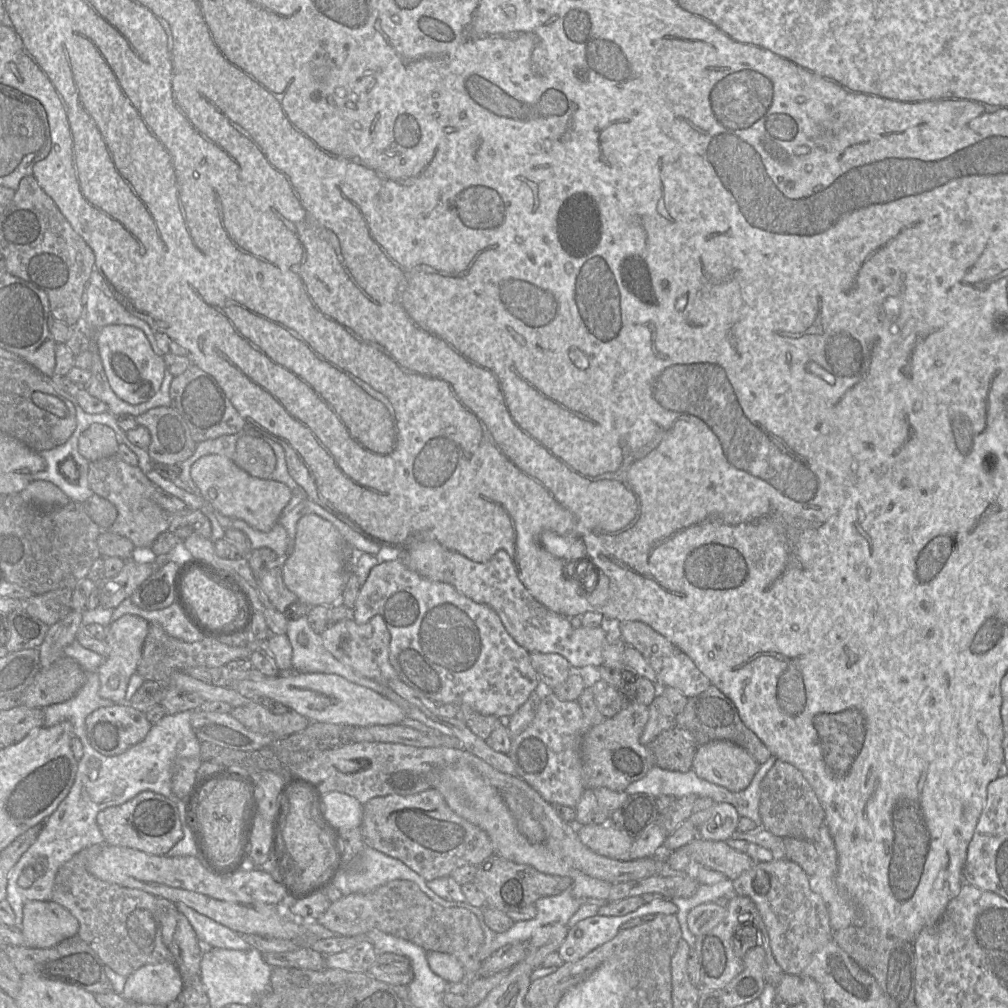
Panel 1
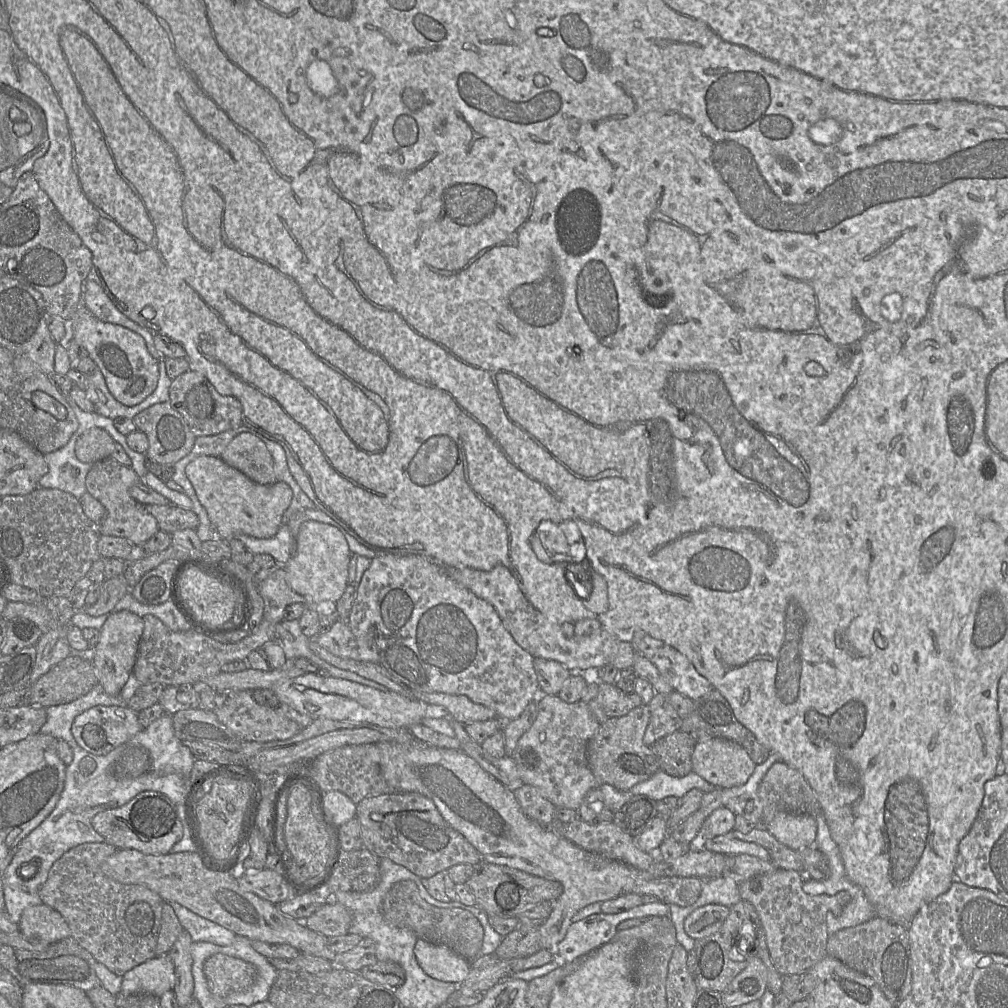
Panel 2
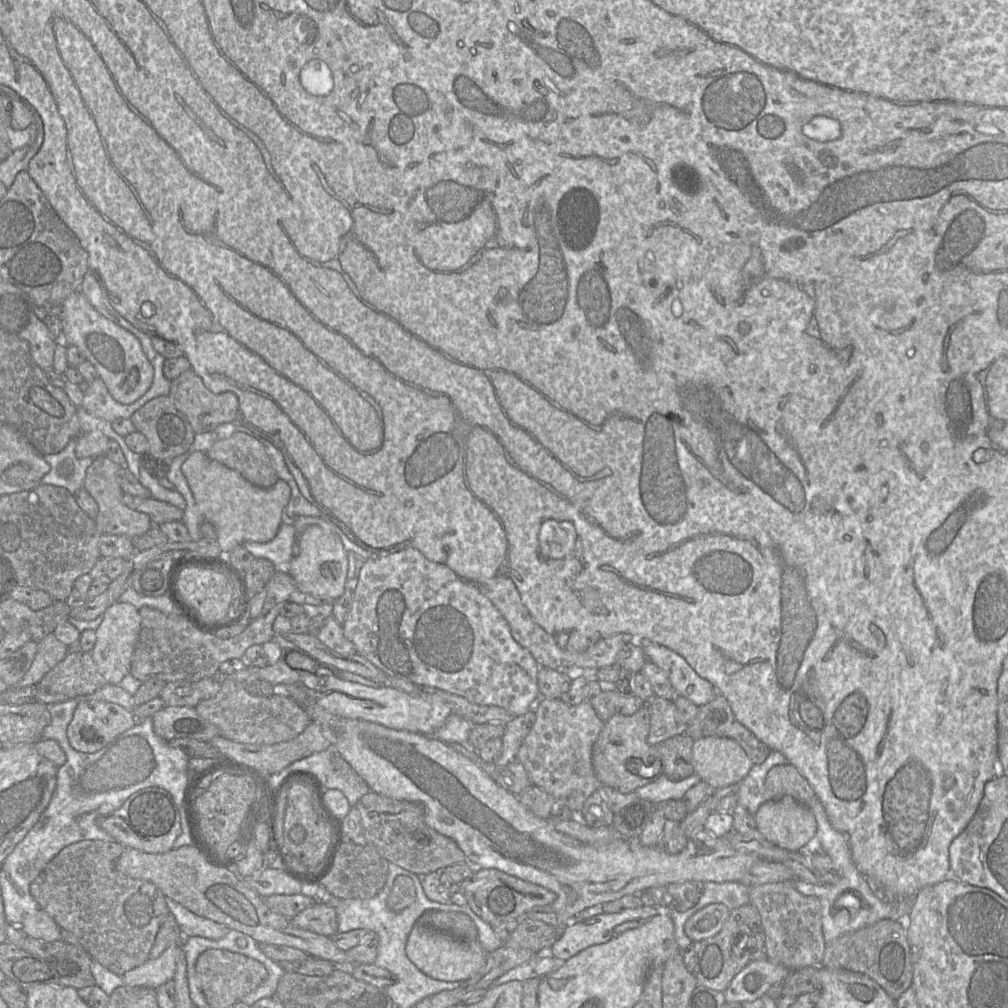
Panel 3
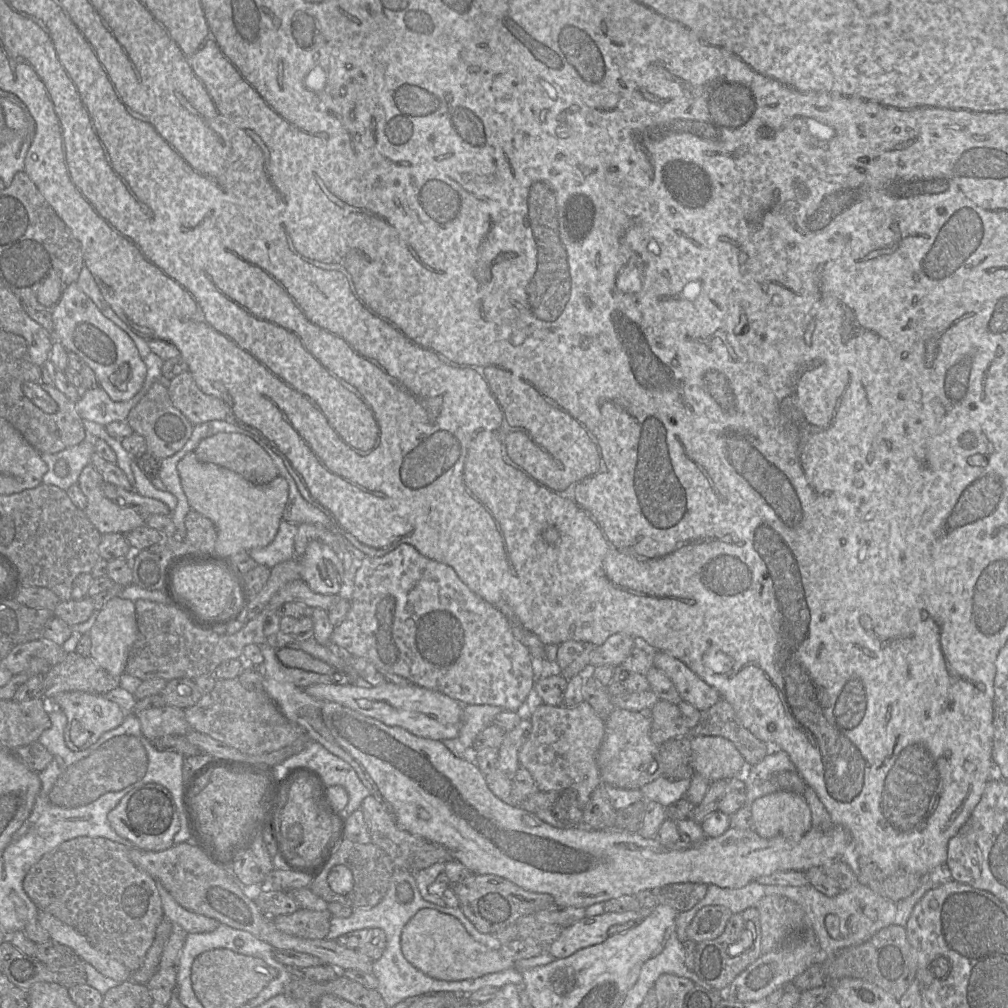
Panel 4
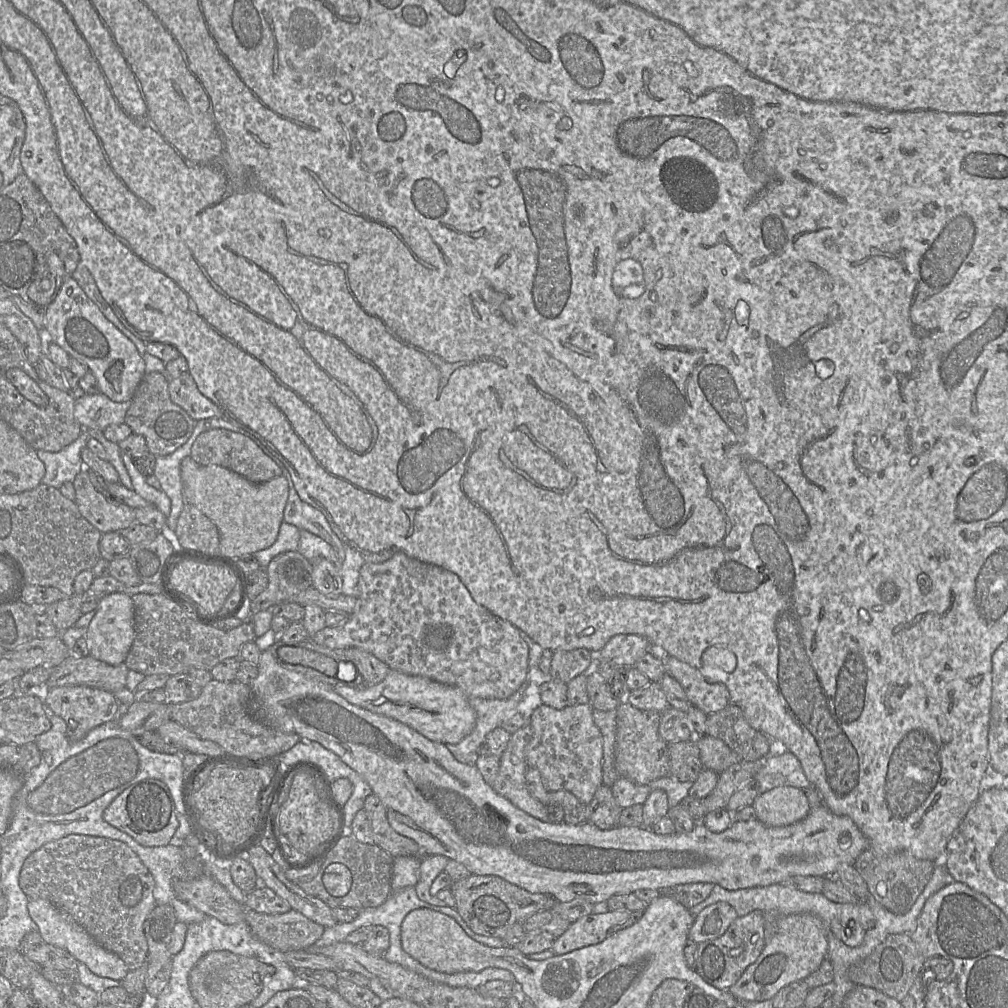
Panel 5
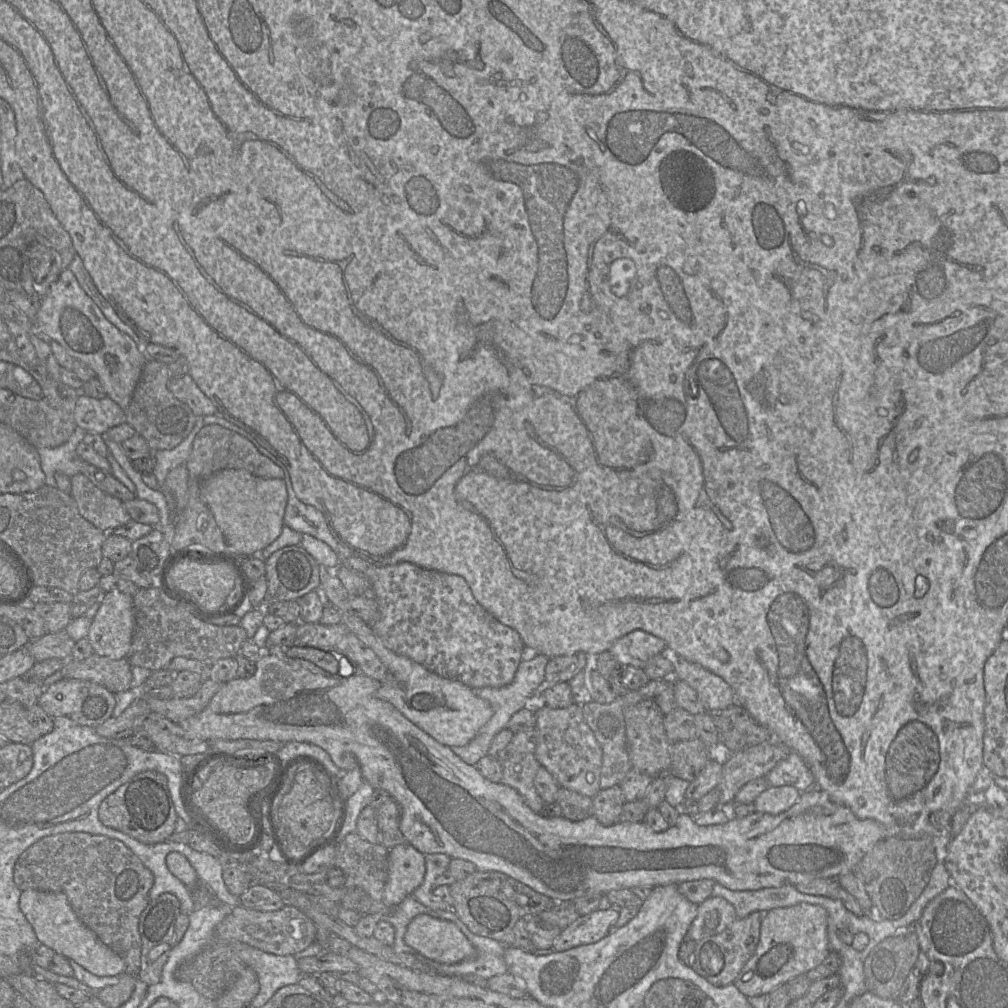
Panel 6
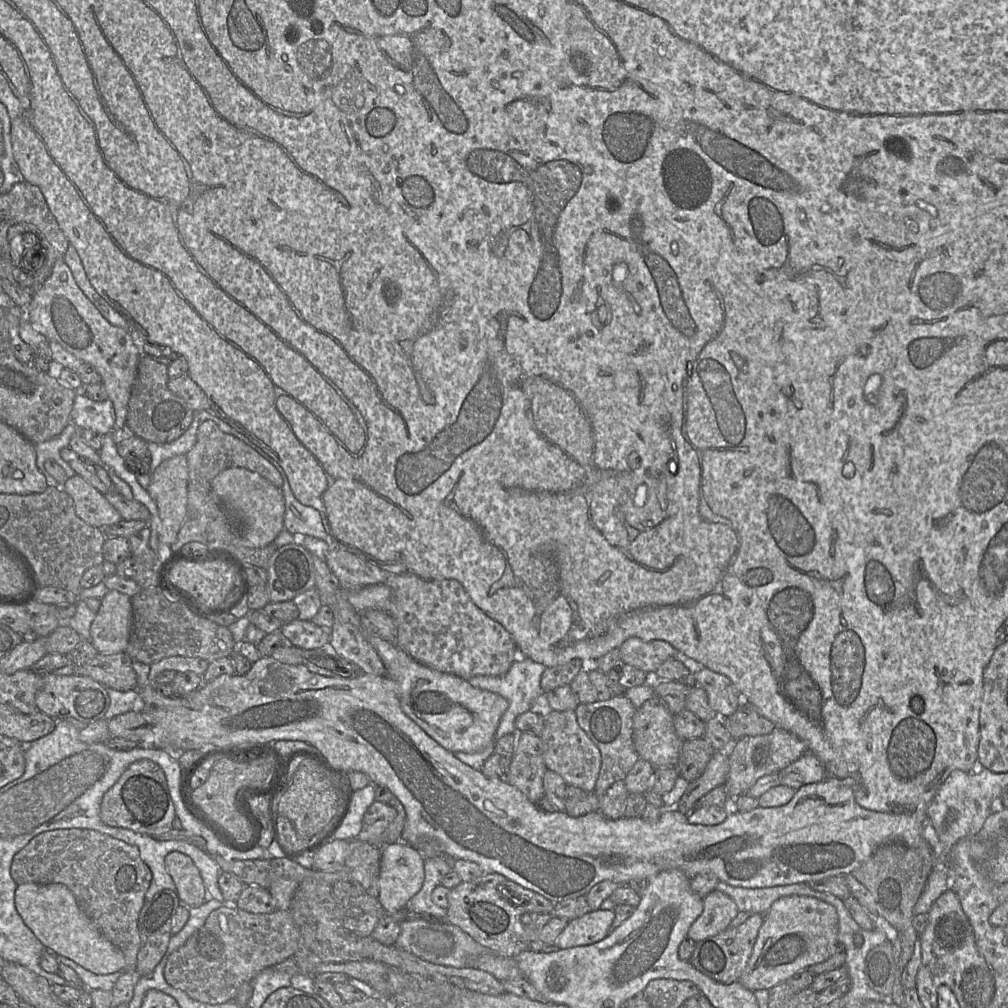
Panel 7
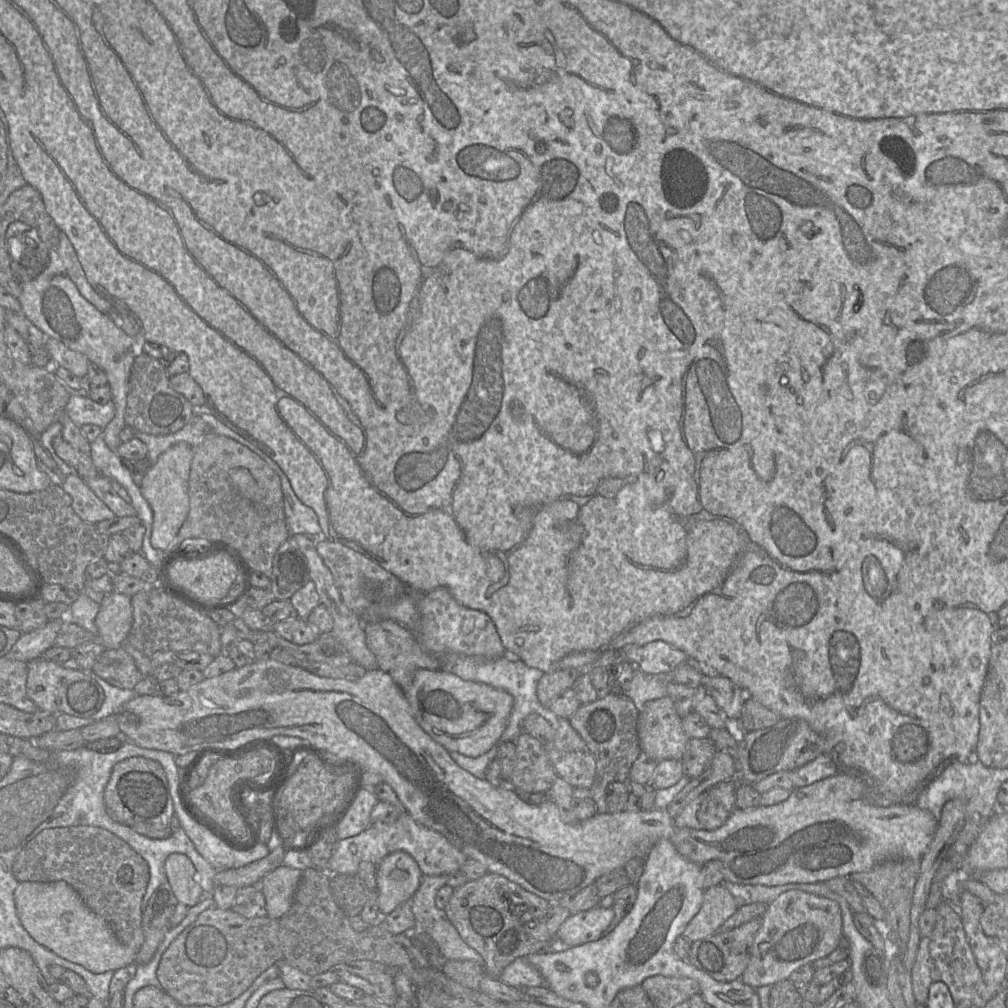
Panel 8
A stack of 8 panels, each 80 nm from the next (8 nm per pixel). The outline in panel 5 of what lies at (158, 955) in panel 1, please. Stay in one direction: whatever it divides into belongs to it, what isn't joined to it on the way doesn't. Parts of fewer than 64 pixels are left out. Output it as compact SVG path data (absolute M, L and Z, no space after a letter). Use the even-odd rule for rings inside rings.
M71 834L66 837L48 842L33 853L31 853L26 858L20 872L19 885L23 892L29 897L29 899L48 900L59 910L70 916L77 924L84 928L85 931L99 945L120 957L128 967L129 971L137 970L143 965L148 950L148 944L144 935L143 924L149 913L156 906L156 902L153 897L155 881L147 867L140 860L140 858L125 843L110 838L81 834Z

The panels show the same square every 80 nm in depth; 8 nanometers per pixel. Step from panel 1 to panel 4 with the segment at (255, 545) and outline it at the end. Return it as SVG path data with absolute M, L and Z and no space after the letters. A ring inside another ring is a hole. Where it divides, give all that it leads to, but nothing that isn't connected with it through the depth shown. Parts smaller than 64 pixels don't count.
M282 520L276 537L268 546L252 549L248 553L258 565L272 569L279 563L296 558L295 541L297 534L298 526L296 524Z

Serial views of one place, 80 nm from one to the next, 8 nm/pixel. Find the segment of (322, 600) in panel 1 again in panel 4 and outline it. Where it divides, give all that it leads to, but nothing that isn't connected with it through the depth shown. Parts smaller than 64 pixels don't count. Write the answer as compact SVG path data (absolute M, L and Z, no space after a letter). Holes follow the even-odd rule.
M317 540L310 541L304 555L298 560L302 567L302 580L313 592L339 595L343 583L344 565L330 546Z

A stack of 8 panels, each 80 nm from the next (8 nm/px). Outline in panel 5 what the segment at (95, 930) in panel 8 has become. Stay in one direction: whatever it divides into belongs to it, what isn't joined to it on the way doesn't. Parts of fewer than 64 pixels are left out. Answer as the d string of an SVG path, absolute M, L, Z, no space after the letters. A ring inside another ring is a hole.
M30 899L28 912L45 943L67 950L75 959L85 964L92 973L99 977L117 981L122 981L126 977L129 970L124 961L115 953L99 945L84 928L50 901L45 899Z

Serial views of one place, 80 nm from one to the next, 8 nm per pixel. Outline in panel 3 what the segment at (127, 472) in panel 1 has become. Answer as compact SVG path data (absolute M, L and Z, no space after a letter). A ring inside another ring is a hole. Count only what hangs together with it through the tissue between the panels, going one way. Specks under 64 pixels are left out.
M106 456L95 458L86 471L83 488L98 504L98 514L94 519L98 530L102 534L126 535L134 539L146 533L154 523L147 514L135 511L124 504L123 495L125 493L119 482L119 470L122 468Z

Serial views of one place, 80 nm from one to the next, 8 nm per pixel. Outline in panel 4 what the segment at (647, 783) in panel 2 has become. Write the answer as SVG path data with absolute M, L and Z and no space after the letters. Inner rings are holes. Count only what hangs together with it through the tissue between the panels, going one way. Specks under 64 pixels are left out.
M660 776L653 782L644 785L640 790L643 800L656 801L664 807L679 800L684 796L691 784L691 778L675 780Z

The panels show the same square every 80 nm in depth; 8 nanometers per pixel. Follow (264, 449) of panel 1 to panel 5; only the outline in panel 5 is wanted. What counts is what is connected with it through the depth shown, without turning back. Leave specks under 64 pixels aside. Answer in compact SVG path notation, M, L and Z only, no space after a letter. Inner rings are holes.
M224 428L202 432L195 440L190 456L201 465L218 465L230 469L252 483L265 483L282 476L280 467L249 437Z

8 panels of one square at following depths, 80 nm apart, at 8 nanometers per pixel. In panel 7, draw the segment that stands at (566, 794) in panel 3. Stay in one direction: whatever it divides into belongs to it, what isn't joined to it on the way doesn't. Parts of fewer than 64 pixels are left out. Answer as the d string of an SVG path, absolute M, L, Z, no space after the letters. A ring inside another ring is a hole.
M575 710L551 711L544 717L540 739L543 743L544 761L549 770L559 774L569 786L594 792L601 768L601 753L579 726Z

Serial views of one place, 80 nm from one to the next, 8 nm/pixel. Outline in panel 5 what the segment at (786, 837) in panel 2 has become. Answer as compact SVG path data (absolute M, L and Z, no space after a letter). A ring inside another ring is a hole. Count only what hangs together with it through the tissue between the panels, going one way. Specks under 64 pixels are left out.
M779 786L759 794L752 806L756 819L769 827L796 823L811 810L805 790L794 786Z

